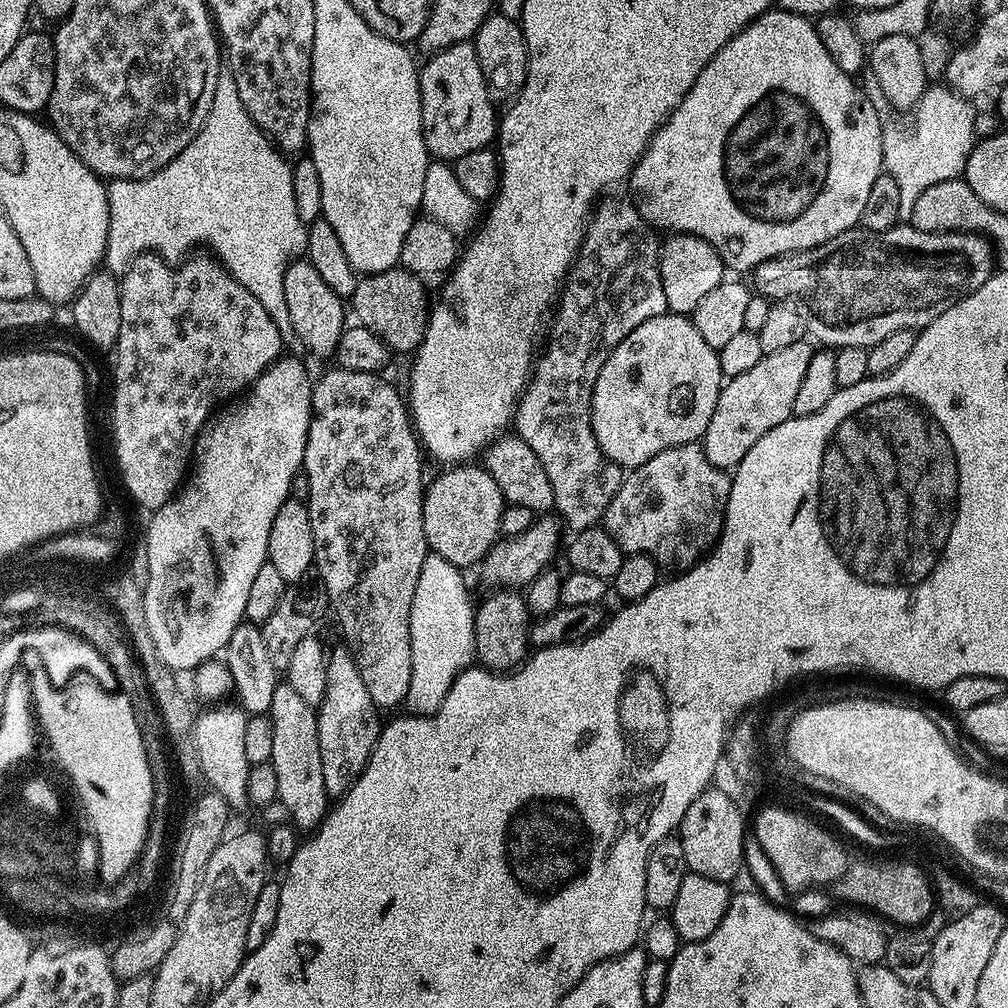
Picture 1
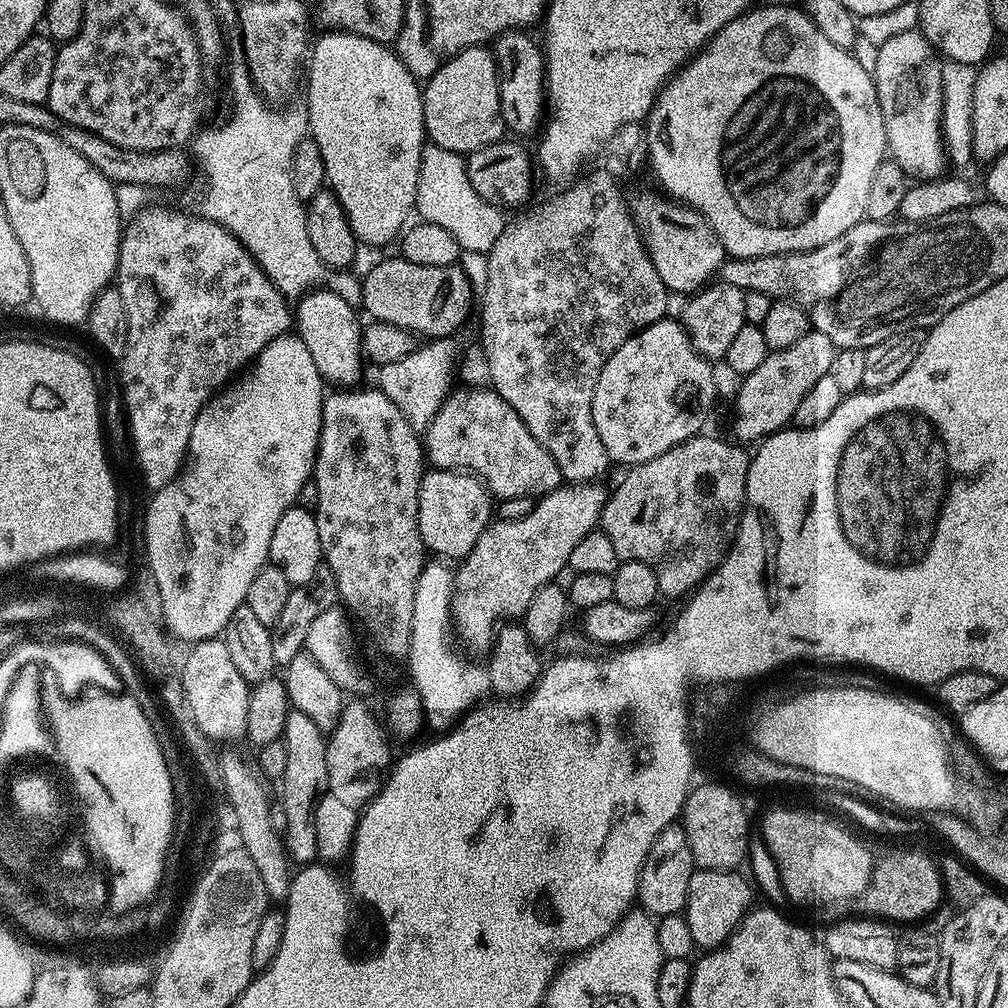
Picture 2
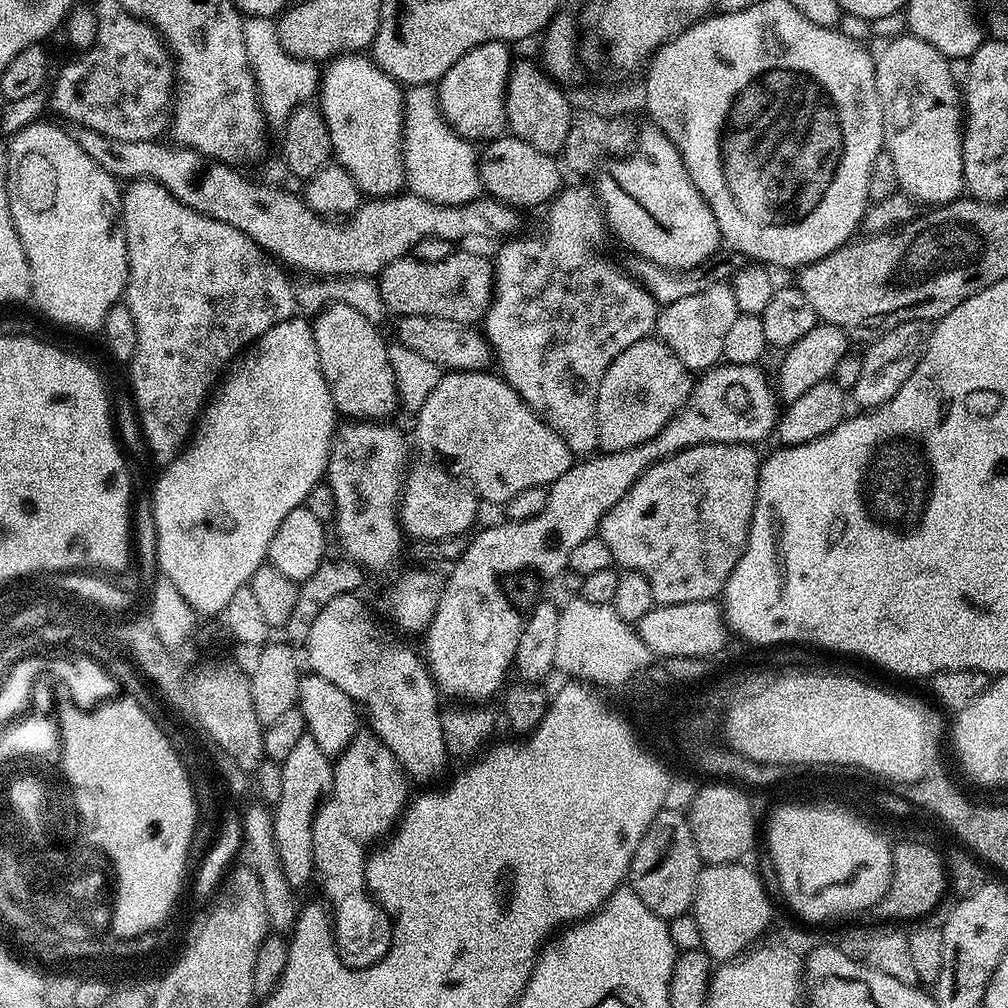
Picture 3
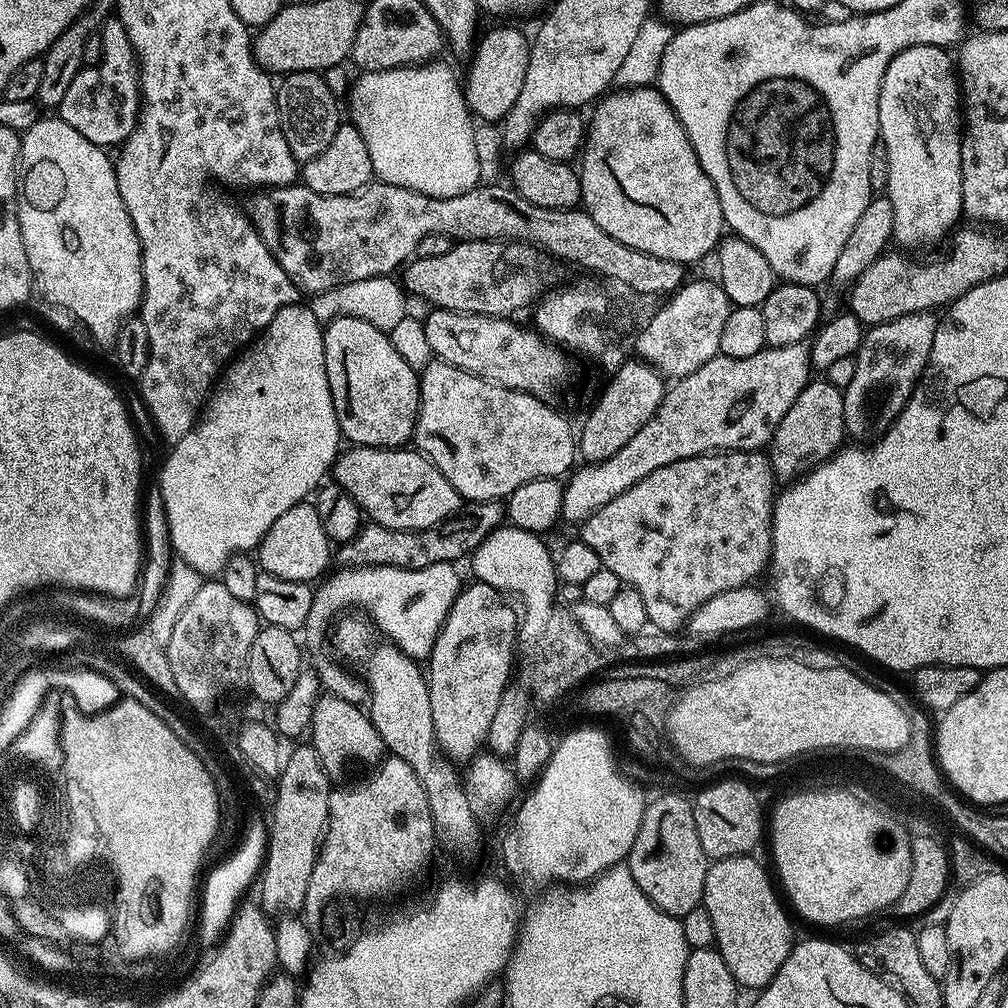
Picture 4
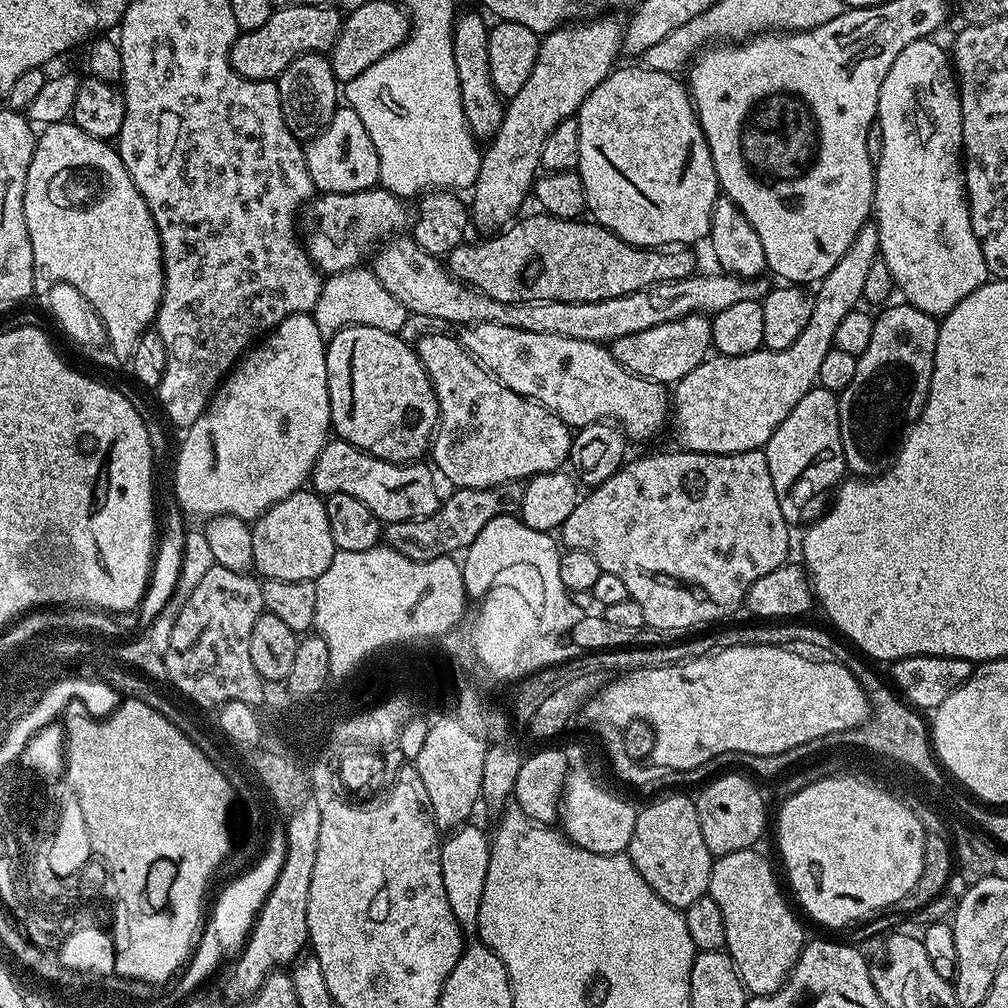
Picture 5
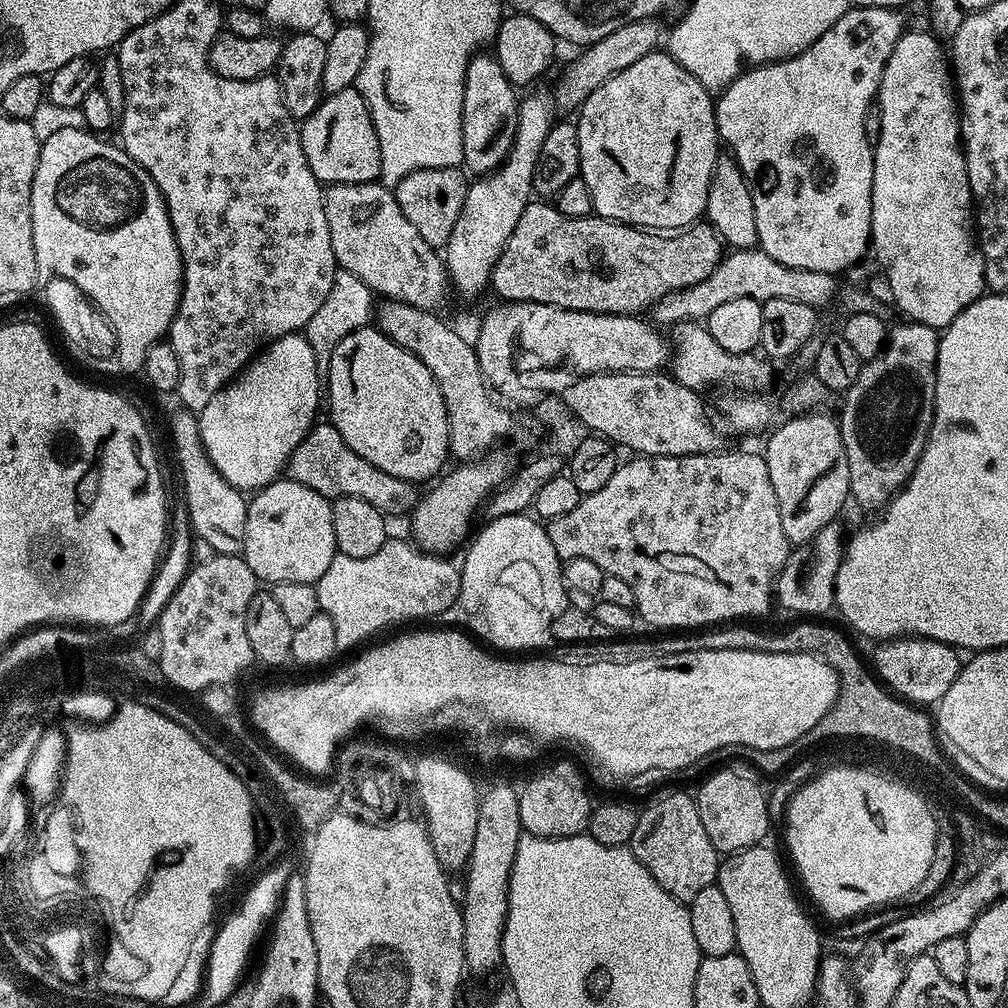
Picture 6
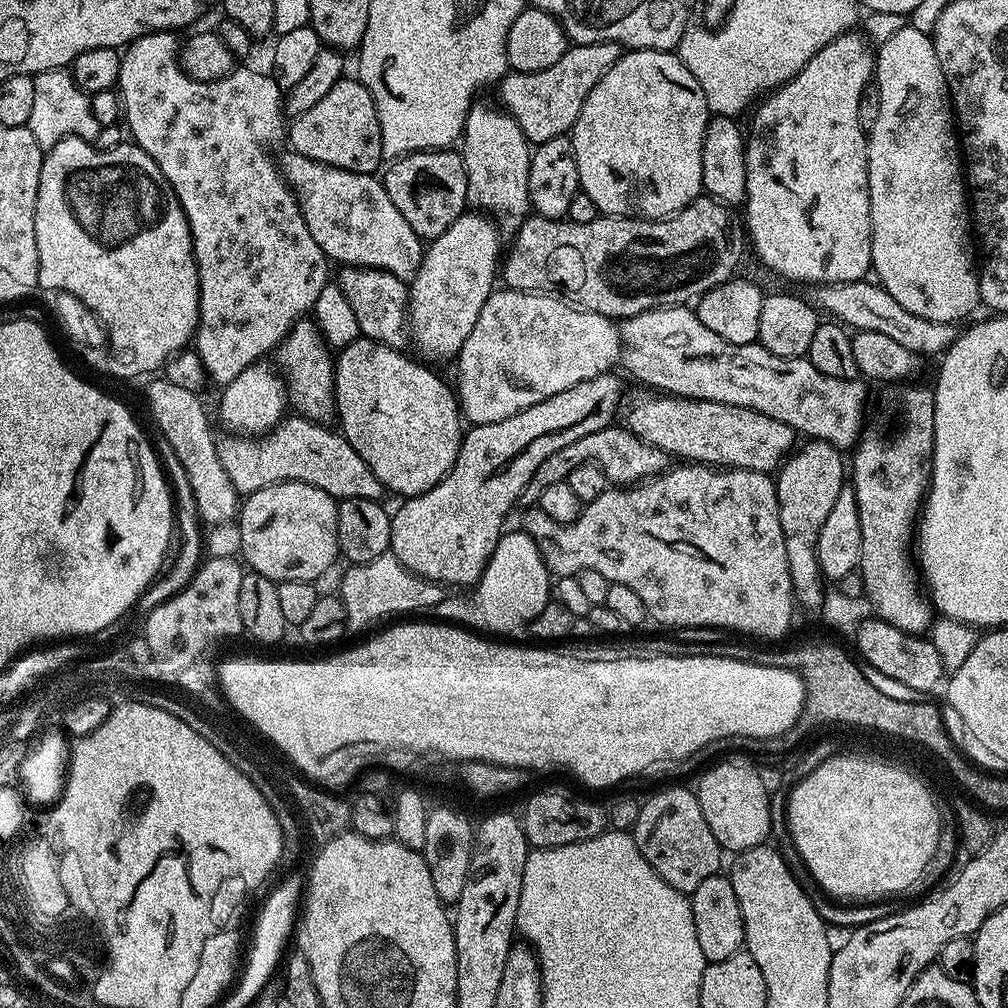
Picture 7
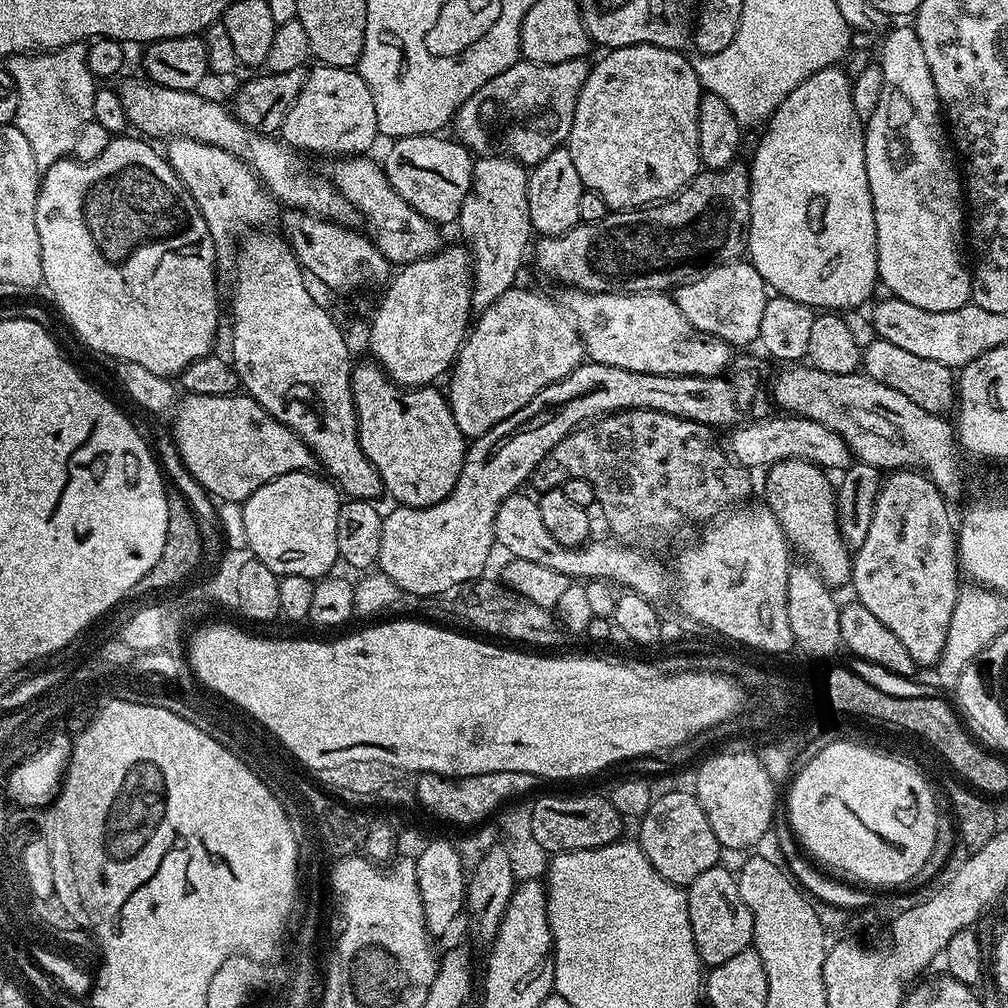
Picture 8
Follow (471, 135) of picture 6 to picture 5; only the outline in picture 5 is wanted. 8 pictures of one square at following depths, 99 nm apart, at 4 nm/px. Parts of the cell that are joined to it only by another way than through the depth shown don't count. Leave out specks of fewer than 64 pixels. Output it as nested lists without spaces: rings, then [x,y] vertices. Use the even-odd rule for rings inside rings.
[[[464,10],[457,15],[456,25],[452,28],[452,45],[454,46],[454,67],[458,69],[460,79],[464,117],[477,141],[487,142],[502,126],[506,104],[490,78],[490,50],[488,49],[490,24],[489,21],[483,20],[485,17],[479,11],[477,12]]]

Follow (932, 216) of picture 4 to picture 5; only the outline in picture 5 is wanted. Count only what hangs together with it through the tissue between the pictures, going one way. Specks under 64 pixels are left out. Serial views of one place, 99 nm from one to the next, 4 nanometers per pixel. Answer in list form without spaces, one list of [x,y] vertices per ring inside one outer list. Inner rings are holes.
[[[935,39],[919,40],[910,42],[898,58],[894,58],[894,66],[890,66],[890,74],[886,74],[886,82],[882,82],[882,90],[878,94],[878,106],[876,115],[882,126],[882,156],[881,160],[874,164],[876,174],[876,195],[874,197],[874,223],[878,230],[878,242],[880,243],[879,259],[884,260],[890,275],[896,279],[896,284],[900,287],[903,299],[931,316],[942,318],[949,313],[962,300],[966,294],[974,294],[978,286],[988,283],[990,273],[986,266],[986,258],[982,258],[982,246],[974,234],[974,226],[970,218],[968,209],[968,191],[964,189],[964,161],[962,153],[964,151],[964,139],[962,138],[962,106],[960,105],[960,90],[954,71],[953,61],[949,53],[944,52],[936,45]]]

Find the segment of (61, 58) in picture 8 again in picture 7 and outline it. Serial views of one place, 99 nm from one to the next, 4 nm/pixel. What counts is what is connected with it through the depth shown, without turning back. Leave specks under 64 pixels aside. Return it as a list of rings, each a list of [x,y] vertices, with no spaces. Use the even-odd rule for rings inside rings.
[[[55,68],[49,72],[38,72],[32,77],[34,82],[34,107],[26,127],[32,131],[38,146],[42,149],[54,147],[67,136],[77,136],[83,140],[95,141],[102,125],[94,118],[92,98],[74,82],[71,71]]]

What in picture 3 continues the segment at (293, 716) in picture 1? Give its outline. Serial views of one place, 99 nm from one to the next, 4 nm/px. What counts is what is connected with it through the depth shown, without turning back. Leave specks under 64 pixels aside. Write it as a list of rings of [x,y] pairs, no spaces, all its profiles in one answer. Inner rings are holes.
[[[305,734],[298,738],[298,742],[290,749],[289,756],[280,764],[282,770],[282,798],[274,805],[272,821],[274,822],[274,842],[278,842],[278,858],[282,858],[282,874],[286,874],[286,882],[294,889],[303,889],[302,886],[314,876],[313,835],[311,827],[317,808],[332,790],[332,765],[333,761],[322,750],[318,750],[318,742]]]

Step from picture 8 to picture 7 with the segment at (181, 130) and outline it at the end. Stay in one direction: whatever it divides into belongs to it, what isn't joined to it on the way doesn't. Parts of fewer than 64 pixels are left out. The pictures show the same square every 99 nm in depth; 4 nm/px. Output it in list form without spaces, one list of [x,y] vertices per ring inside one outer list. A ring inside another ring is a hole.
[[[291,150],[285,152],[285,156],[279,157],[278,160],[280,171],[288,181],[292,193],[296,195],[296,201],[300,203],[300,209],[306,218],[306,226],[310,226],[310,235],[314,237],[314,242],[318,242],[329,261],[341,260],[341,265],[352,265],[356,268],[377,268],[388,271],[405,282],[411,281],[424,260],[426,248],[421,236],[410,230],[410,222],[402,218],[398,206],[390,202],[390,194],[386,194],[383,179],[377,178],[371,172],[342,170],[329,164],[314,162]]]

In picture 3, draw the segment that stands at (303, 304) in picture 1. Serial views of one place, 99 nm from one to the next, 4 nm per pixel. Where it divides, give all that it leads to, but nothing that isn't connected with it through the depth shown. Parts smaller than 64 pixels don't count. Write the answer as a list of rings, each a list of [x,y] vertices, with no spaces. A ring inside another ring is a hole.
[[[331,304],[329,308],[324,308],[320,312],[315,313],[311,325],[314,330],[314,342],[318,346],[318,362],[322,362],[322,374],[326,378],[326,386],[330,386],[330,394],[332,395],[332,401],[334,402],[337,413],[348,420],[374,420],[384,422],[392,418],[392,415],[396,412],[396,408],[399,409],[401,407],[401,402],[399,392],[395,386],[394,370],[391,369],[390,358],[388,357],[389,345],[380,337],[381,329],[377,325],[369,322],[362,314],[358,314],[358,310],[354,310],[354,306],[346,306],[345,304]]]

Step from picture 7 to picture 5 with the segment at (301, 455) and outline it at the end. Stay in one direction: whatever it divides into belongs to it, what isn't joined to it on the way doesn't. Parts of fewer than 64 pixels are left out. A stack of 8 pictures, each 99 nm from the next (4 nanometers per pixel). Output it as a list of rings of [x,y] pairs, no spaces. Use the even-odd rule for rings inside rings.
[[[332,438],[320,451],[320,457],[312,467],[310,484],[324,498],[335,492],[350,494],[358,498],[358,502],[366,502],[366,506],[374,510],[381,522],[397,524],[426,518],[440,509],[442,496],[436,493],[437,477],[433,469],[425,464],[395,464],[389,460],[374,458],[370,453],[358,450],[350,442]]]

